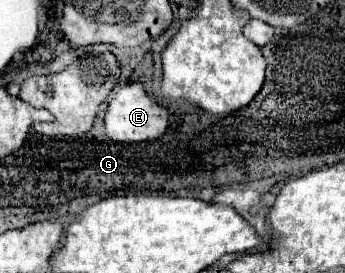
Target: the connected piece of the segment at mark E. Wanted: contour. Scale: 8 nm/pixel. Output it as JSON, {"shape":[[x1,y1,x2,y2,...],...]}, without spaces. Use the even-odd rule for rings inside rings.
{"shape":[[127,83,121,89,117,89,107,105,105,111,105,135,111,141,117,143,137,143,137,141,149,141,149,139,157,139,165,133,167,129,167,111,163,107,159,107,145,91,145,87,141,83]]}

